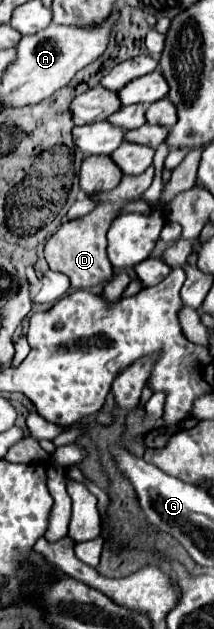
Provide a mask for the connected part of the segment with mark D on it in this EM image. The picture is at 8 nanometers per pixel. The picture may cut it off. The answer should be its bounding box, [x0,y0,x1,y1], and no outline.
[45,165,155,289]

